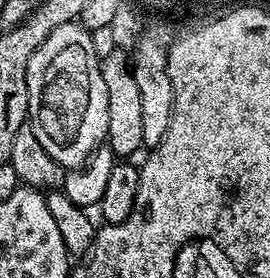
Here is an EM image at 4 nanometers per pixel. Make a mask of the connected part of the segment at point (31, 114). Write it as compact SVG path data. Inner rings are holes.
M79 22L63 24L51 32L34 50L28 63L26 86L28 87L28 119L42 150L54 158L66 170L80 168L94 154L96 148L107 141L106 82L100 69L101 59L96 56L91 44L92 33Z

